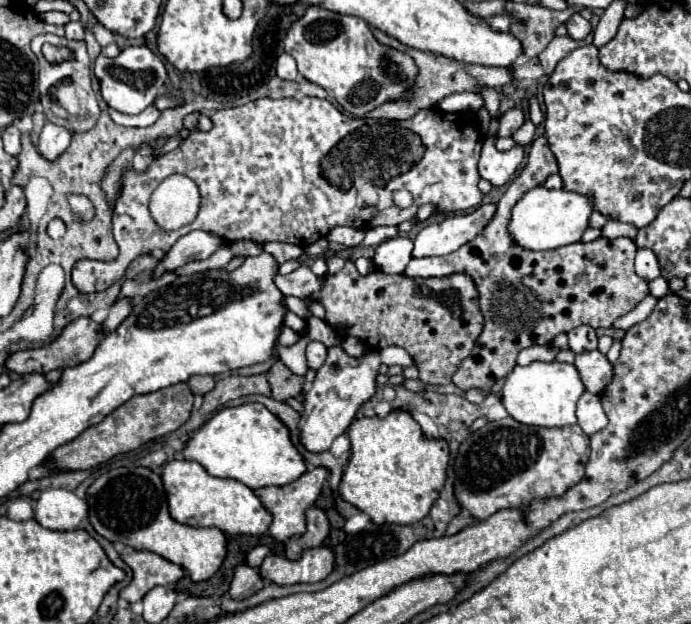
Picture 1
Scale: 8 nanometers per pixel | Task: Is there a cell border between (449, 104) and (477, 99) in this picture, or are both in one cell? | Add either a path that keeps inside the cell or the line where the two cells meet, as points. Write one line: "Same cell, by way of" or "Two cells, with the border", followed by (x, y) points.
Same cell, by way of (456, 102)

